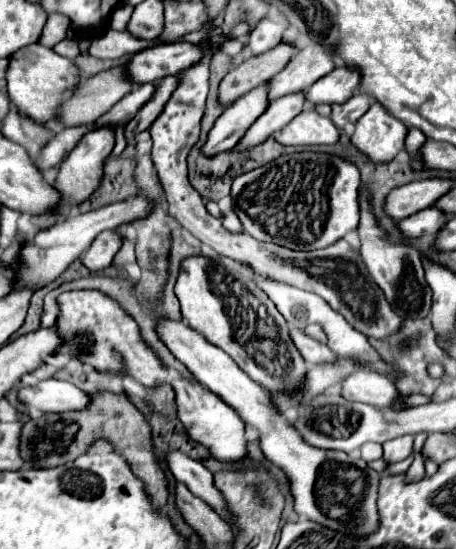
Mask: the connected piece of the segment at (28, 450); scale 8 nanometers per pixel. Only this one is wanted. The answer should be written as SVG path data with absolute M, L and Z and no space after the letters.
M102 394L102 398L94 396L92 404L84 412L70 412L64 416L46 414L40 420L30 420L24 424L22 432L22 456L28 462L34 462L34 466L50 468L56 464L64 464L68 460L74 460L78 454L84 454L96 438L106 438L114 446L122 450L124 456L128 456L128 462L132 464L132 470L142 476L142 480L148 480L148 488L152 488L152 496L156 496L160 502L166 502L168 498L168 480L164 470L160 468L158 456L154 454L154 442L152 442L152 426L146 420L146 416L124 396L124 394Z

